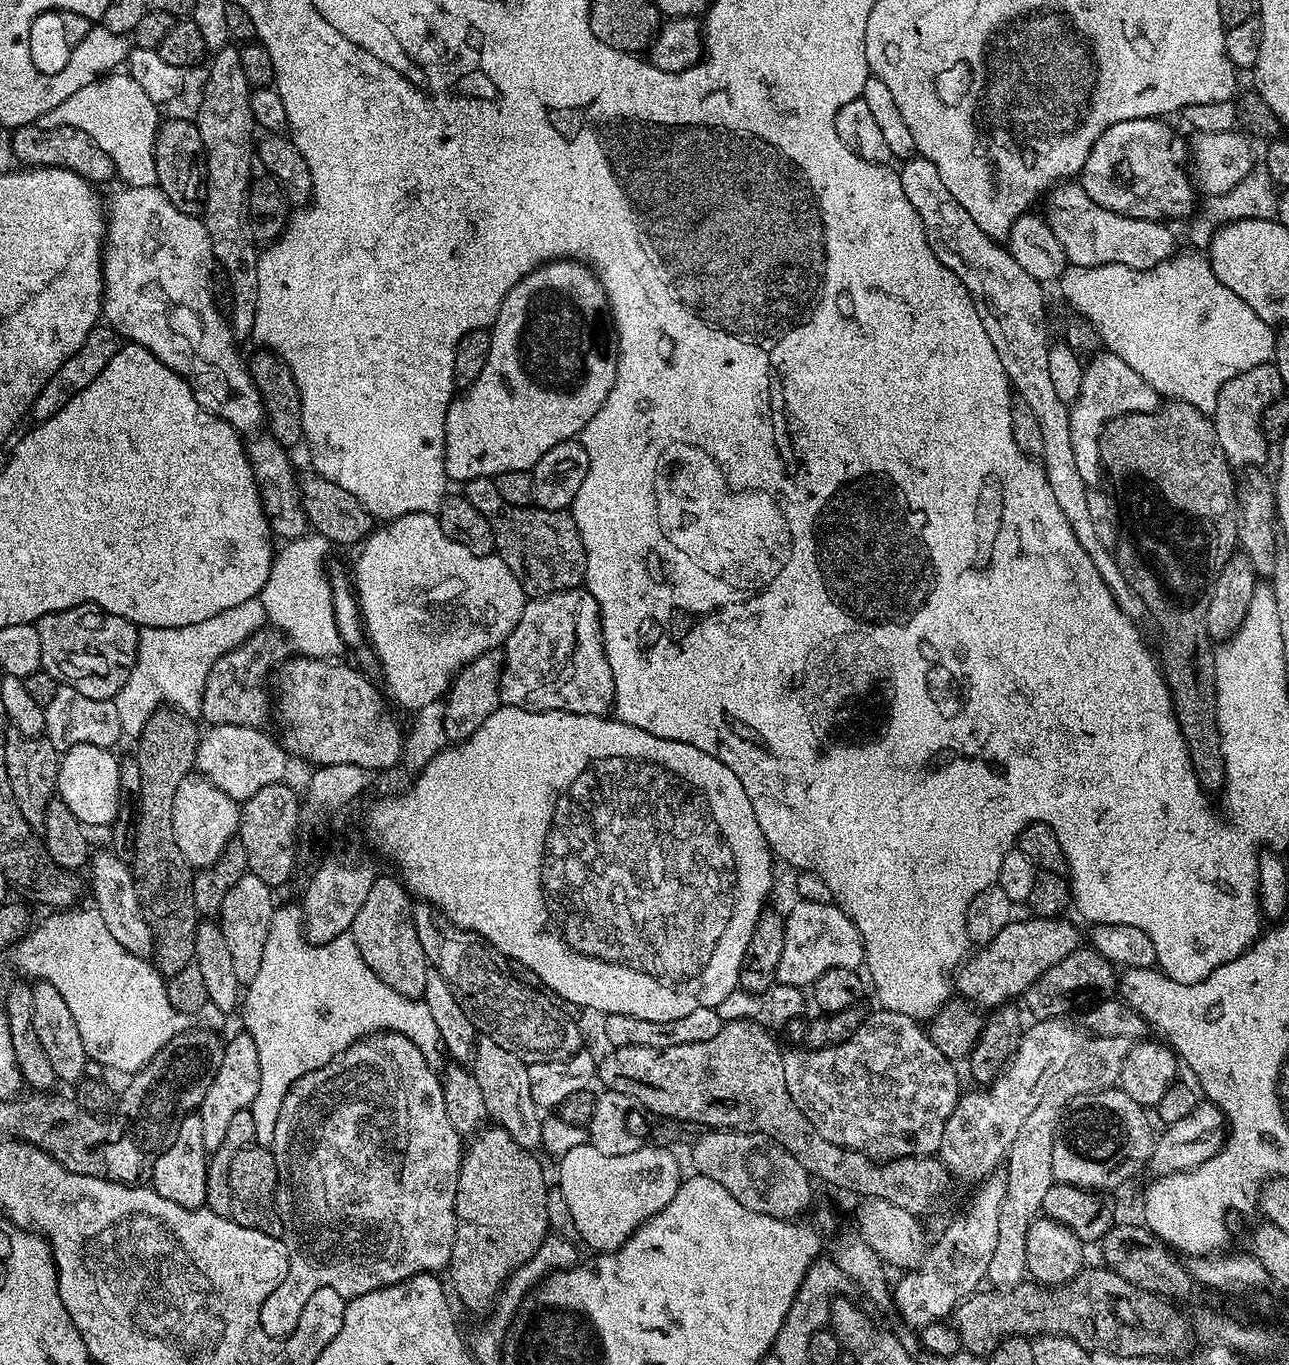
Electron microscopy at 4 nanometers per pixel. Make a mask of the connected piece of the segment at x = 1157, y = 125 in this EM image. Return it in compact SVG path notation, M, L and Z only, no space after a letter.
M1160 118L1123 120L1094 142L1078 182L1106 210L1120 212L1126 218L1172 222L1175 216L1191 217L1197 207L1193 177L1189 169L1184 169L1189 160L1189 145L1176 136L1168 122Z

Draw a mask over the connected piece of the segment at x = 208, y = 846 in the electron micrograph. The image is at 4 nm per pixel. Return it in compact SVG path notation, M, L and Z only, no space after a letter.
M199 774L185 776L178 785L172 817L178 850L182 850L182 858L196 870L212 867L222 850L237 839L240 830L240 804Z

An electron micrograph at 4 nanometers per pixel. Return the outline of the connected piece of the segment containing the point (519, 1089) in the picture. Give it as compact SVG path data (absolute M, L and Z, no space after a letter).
M484 1034L476 1041L476 1052L470 1061L470 1071L481 1087L491 1123L504 1128L506 1134L510 1134L510 1138L518 1142L520 1148L539 1149L542 1116L534 1102L534 1094L530 1094L530 1074L525 1057L519 1052L509 1050L496 1037Z

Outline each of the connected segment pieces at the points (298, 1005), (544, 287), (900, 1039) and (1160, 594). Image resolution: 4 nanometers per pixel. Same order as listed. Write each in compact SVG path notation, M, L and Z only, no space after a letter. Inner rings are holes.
M299 903L273 907L270 934L266 934L266 946L262 949L262 962L258 966L258 974L254 974L246 986L242 1008L248 1011L246 1034L254 1038L254 1046L258 1046L260 1081L258 1094L254 1094L249 1112L254 1120L255 1143L259 1147L272 1144L278 1114L290 1086L294 1086L302 1074L310 1074L310 1070L326 1066L330 1058L342 1054L365 1036L375 1036L377 1032L397 1032L410 1038L410 1042L422 1050L429 1065L438 1065L442 1057L438 1025L430 1015L430 1006L426 1006L423 999L403 996L398 994L398 990L390 990L390 986L386 986L386 982L382 982L382 978L378 978L378 974L366 966L352 935L345 934L325 944L309 944L304 937Z
M551 260L549 264L542 264L535 268L526 278L522 278L506 294L506 298L501 302L500 309L495 320L490 325L492 337L490 338L490 358L486 366L482 369L482 374L470 387L463 389L453 399L452 405L448 407L446 414L446 426L444 427L444 465L449 481L467 482L474 478L491 476L495 478L503 472L526 472L540 461L542 454L563 440L571 440L579 437L580 432L602 410L602 402L614 390L614 378L618 374L618 354L620 349L618 341L614 335L614 325L612 323L612 309L608 306L608 295L606 290L600 285L600 277L587 263L578 260Z
M875 1009L875 1013L869 1013L861 1022L858 1030L854 1032L844 1043L830 1046L805 1047L798 1050L796 1048L784 1052L783 1070L786 1077L786 1088L790 1092L791 1100L806 1118L810 1119L810 1124L814 1126L818 1134L834 1145L842 1146L854 1152L861 1152L869 1159L878 1162L886 1160L896 1160L898 1157L908 1156L928 1156L935 1155L941 1146L943 1131L946 1122L949 1121L950 1114L953 1113L954 1106L962 1095L962 1087L958 1080L956 1066L948 1056L942 1054L938 1046L934 1046L923 1025L906 1014L900 1014L896 1009Z
M1168 400L1161 403L1155 412L1135 412L1129 416L1119 416L1117 420L1112 420L1104 425L1104 433L1100 435L1100 462L1103 471L1106 473L1106 480L1112 483L1111 491L1119 501L1122 513L1122 531L1119 541L1114 549L1114 555L1122 574L1126 578L1128 585L1142 598L1144 611L1156 623L1156 628L1160 631L1160 652L1158 660L1162 665L1164 681L1168 683L1168 693L1172 696L1172 709L1176 715L1176 721L1180 727L1182 738L1186 742L1186 750L1190 754L1190 762L1194 766L1194 774L1198 778L1201 788L1205 793L1213 794L1225 787L1228 767L1224 764L1222 754L1222 738L1220 737L1220 727L1218 726L1218 694L1216 693L1216 654L1214 651L1214 641L1208 637L1206 630L1206 610L1210 610L1210 594L1222 566L1237 551L1238 541L1236 538L1236 494L1238 491L1238 480L1234 475L1234 469L1229 464L1226 454L1222 454L1222 446L1218 446L1218 434L1216 433L1215 423L1205 413L1199 412L1194 406L1190 406L1181 400Z

